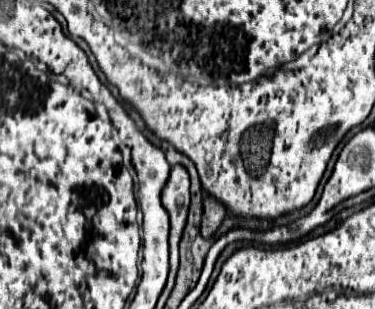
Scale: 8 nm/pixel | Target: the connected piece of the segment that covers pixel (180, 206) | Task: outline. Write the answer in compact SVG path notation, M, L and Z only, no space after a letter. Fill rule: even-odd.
M183 166L171 168L171 176L163 188L161 202L171 218L171 234L169 234L169 248L171 256L179 256L179 240L187 220L189 210L189 174Z

